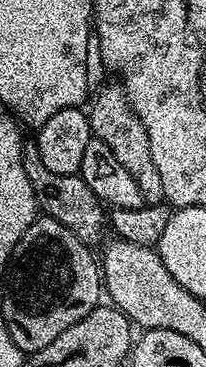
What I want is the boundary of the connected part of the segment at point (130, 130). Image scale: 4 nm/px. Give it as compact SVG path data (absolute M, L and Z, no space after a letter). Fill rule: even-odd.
M121 84L106 85L89 102L88 116L90 131L100 139L100 143L112 150L116 160L128 170L128 175L136 179L136 187L140 187L140 195L147 205L157 205L166 201L164 183L160 179L160 171L156 171L156 163L152 163L152 147L148 147L148 131L144 131L144 123L136 115L134 108L128 103L126 92Z

